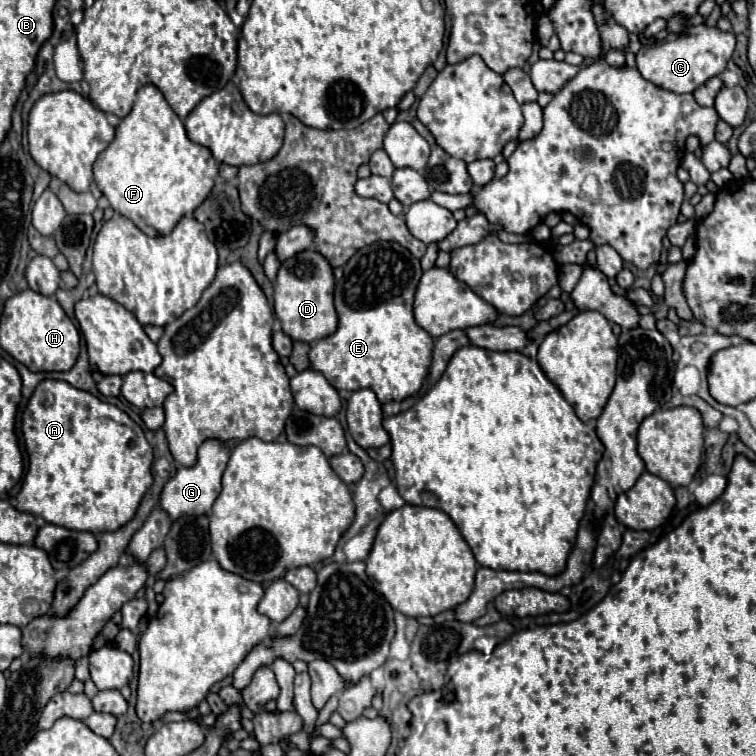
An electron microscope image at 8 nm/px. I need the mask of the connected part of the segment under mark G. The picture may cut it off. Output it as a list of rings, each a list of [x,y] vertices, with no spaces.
[[[207,440],[199,448],[197,464],[193,468],[179,468],[177,474],[163,486],[159,506],[171,516],[171,520],[177,520],[179,516],[203,516],[211,512],[211,506],[221,492],[221,478],[227,468],[229,452],[231,450],[223,442]]]

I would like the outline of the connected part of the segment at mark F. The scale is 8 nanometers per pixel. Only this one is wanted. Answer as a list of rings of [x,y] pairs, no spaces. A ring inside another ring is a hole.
[[[141,86],[137,102],[117,126],[113,142],[97,156],[93,176],[113,210],[135,222],[147,236],[165,236],[209,196],[217,166],[209,148],[187,138],[183,122],[163,94],[155,86]]]

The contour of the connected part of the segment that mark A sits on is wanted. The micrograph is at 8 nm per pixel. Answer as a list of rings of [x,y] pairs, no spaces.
[[[63,380],[39,382],[23,412],[23,434],[29,468],[23,478],[21,492],[17,494],[15,508],[41,518],[43,522],[93,534],[119,530],[133,518],[143,494],[153,484],[153,448],[147,442],[143,428],[117,406],[105,404],[97,396],[77,390]]]

